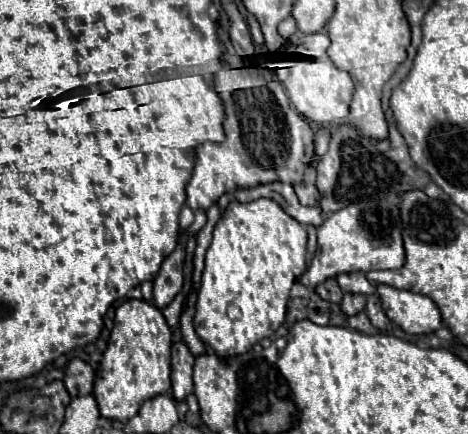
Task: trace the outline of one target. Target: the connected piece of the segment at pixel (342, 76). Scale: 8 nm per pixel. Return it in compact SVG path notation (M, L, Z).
M302 35L302 37L308 37L308 39L300 39L300 41L310 43L308 53L312 53L312 55L302 55L302 59L298 59L296 65L292 65L292 69L288 69L290 75L286 79L282 79L290 101L294 103L298 113L302 113L306 119L310 119L314 123L332 123L332 121L346 119L352 91L354 91L352 77L346 71L340 71L328 59L328 55L324 51L324 47L328 45L326 35Z

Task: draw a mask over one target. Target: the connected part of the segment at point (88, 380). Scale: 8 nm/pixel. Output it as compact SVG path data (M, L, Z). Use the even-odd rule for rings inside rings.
M72 359L66 367L64 385L72 397L86 395L94 387L94 371L92 367L82 359Z

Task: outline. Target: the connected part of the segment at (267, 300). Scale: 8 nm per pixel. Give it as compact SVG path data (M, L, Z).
M260 197L250 203L230 201L214 227L212 243L204 257L204 273L196 303L194 327L198 337L208 343L218 357L234 357L246 353L256 341L270 337L284 321L286 303L294 281L306 271L306 245L308 235L304 225L286 215L278 203Z

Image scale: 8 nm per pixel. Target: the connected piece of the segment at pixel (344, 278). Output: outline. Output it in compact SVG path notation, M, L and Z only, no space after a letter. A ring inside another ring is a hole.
M344 273L338 275L338 285L342 287L342 291L348 293L362 293L362 295L370 295L376 291L376 285L372 285L364 273Z

